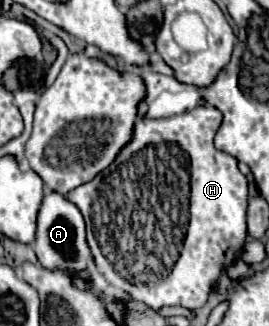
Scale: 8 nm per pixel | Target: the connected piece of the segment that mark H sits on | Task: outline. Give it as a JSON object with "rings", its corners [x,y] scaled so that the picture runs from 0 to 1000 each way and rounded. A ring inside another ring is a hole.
{"rings":[[[766,319],[610,368],[513,362],[491,405],[491,429],[439,466],[431,491],[394,521],[357,534],[342,552],[260,583],[245,601],[268,626],[290,632],[290,644],[312,663],[320,742],[335,755],[349,810],[364,834],[387,847],[387,859],[409,877],[476,896],[491,920],[535,926],[565,951],[595,951],[610,939],[684,939],[706,951],[751,945],[773,920],[796,859],[870,798],[892,791],[892,767],[922,718],[914,712],[922,558],[907,534],[885,521],[885,491],[796,454],[796,411],[818,393],[818,374],[825,374],[825,344]],[[595,436],[632,436],[632,442],[543,472],[535,454],[550,442],[580,448]],[[699,595],[706,595],[706,638],[699,638],[706,681],[691,706]],[[617,810],[647,810],[647,822],[602,859],[587,859],[587,871],[535,871],[535,859],[491,859],[491,840],[580,840],[580,822],[625,822]]]}

